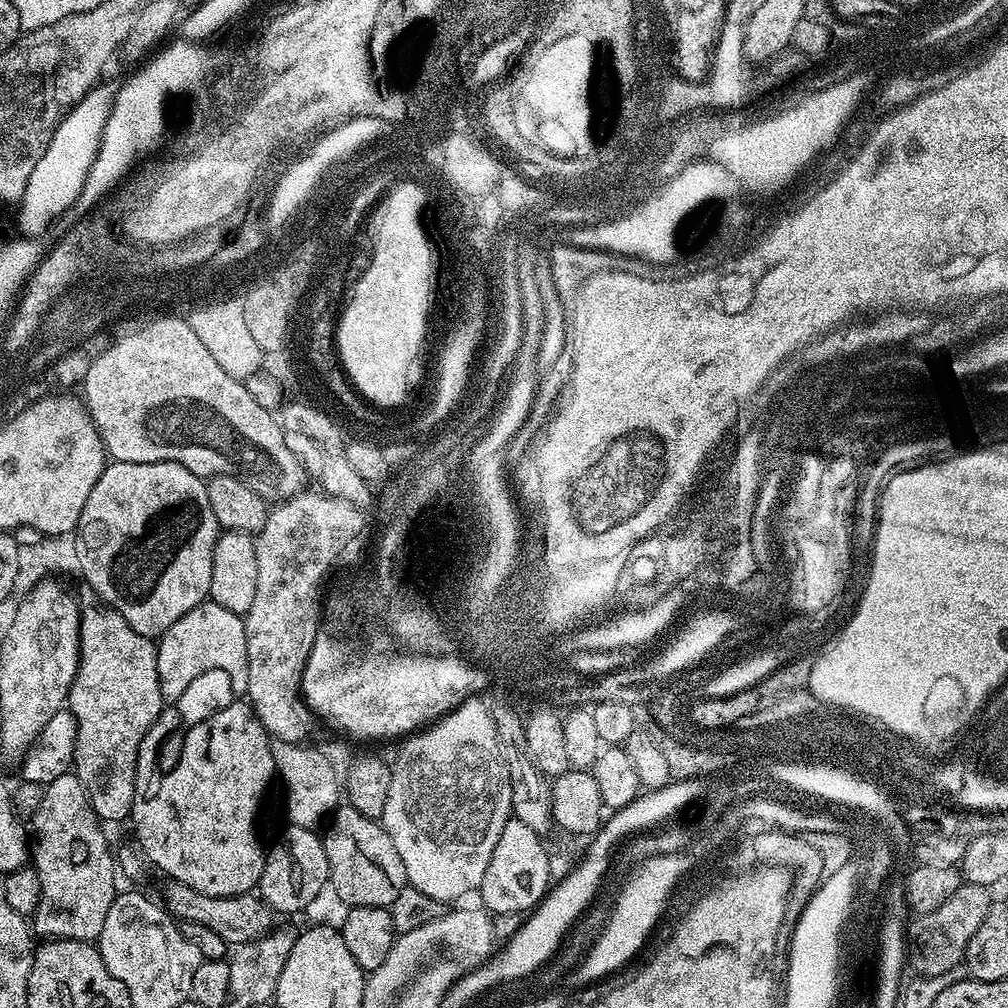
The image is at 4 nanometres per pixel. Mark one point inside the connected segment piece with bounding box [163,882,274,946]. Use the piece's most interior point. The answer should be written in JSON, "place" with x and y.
{"place":[237,919]}

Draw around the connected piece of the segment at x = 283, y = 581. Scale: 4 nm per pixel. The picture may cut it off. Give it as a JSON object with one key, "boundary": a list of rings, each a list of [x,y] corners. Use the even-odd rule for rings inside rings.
{"boundary":[[[304,492],[286,500],[277,503],[269,511],[266,518],[266,526],[255,537],[256,553],[258,554],[258,586],[254,594],[254,602],[250,605],[250,610],[242,618],[244,629],[246,630],[246,658],[248,659],[248,691],[246,693],[247,703],[251,704],[253,712],[260,720],[260,724],[268,731],[269,737],[277,740],[285,740],[288,743],[299,744],[305,738],[304,736],[304,716],[299,712],[302,708],[302,697],[300,689],[300,680],[303,677],[303,668],[306,666],[307,656],[310,654],[311,644],[314,642],[315,632],[322,624],[322,593],[325,591],[324,579],[328,572],[332,572],[336,567],[348,568],[351,564],[356,564],[360,560],[360,555],[364,552],[364,515],[361,509],[351,505],[333,494],[323,496],[320,492]]]}

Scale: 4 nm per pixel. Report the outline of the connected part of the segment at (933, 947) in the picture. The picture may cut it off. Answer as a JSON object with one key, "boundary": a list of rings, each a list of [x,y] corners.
{"boundary":[[[962,882],[938,908],[929,914],[916,916],[907,925],[907,963],[909,969],[919,977],[942,975],[964,959],[966,946],[986,918],[986,911],[994,902],[991,889],[980,883]]]}

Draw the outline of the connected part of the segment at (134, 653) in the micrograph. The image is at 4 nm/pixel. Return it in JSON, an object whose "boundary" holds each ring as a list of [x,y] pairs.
{"boundary":[[[103,602],[95,603],[85,603],[80,610],[80,665],[68,692],[67,707],[76,719],[76,748],[72,751],[74,774],[82,782],[90,806],[100,821],[127,821],[132,815],[138,750],[150,726],[154,726],[165,711],[166,701],[158,682],[156,644],[138,634],[118,610]]]}

